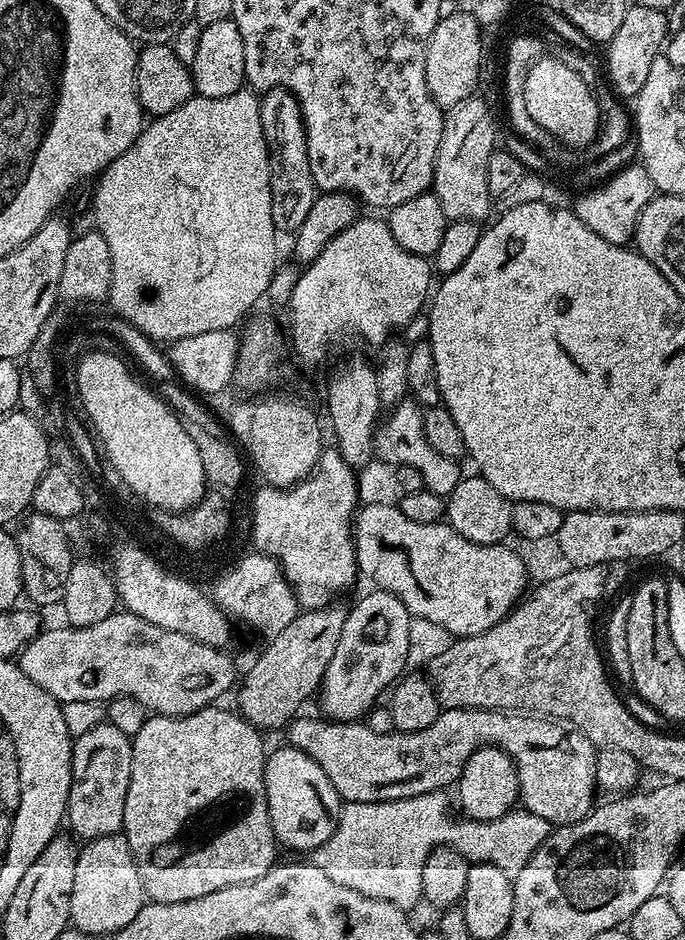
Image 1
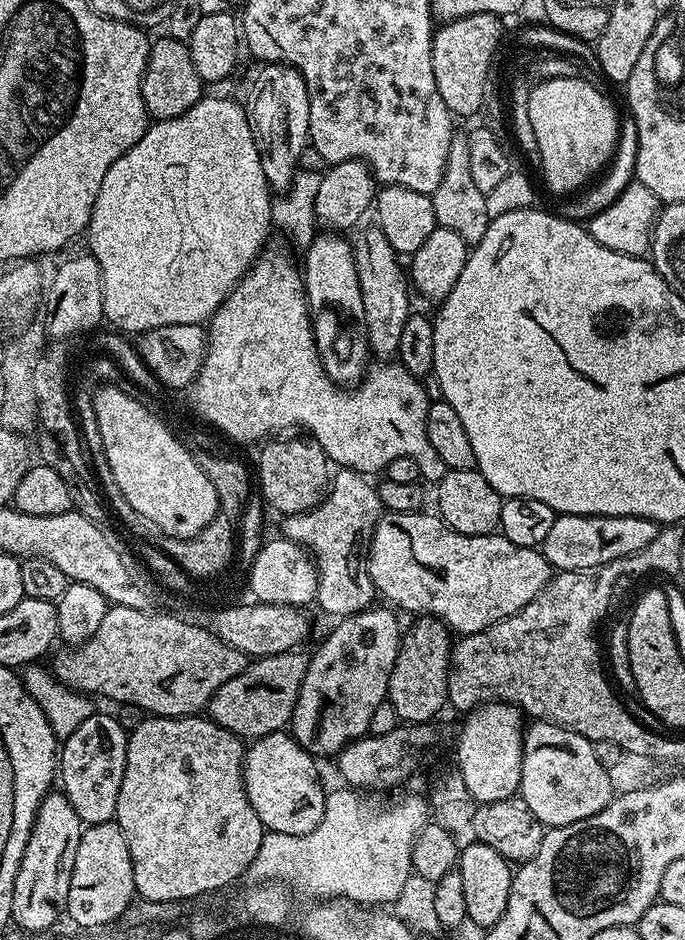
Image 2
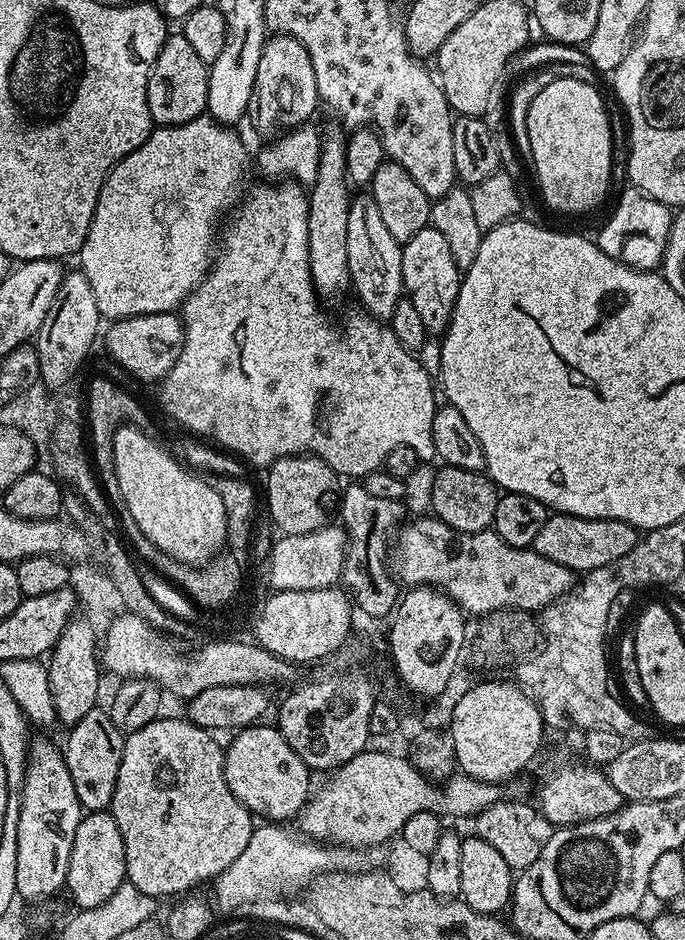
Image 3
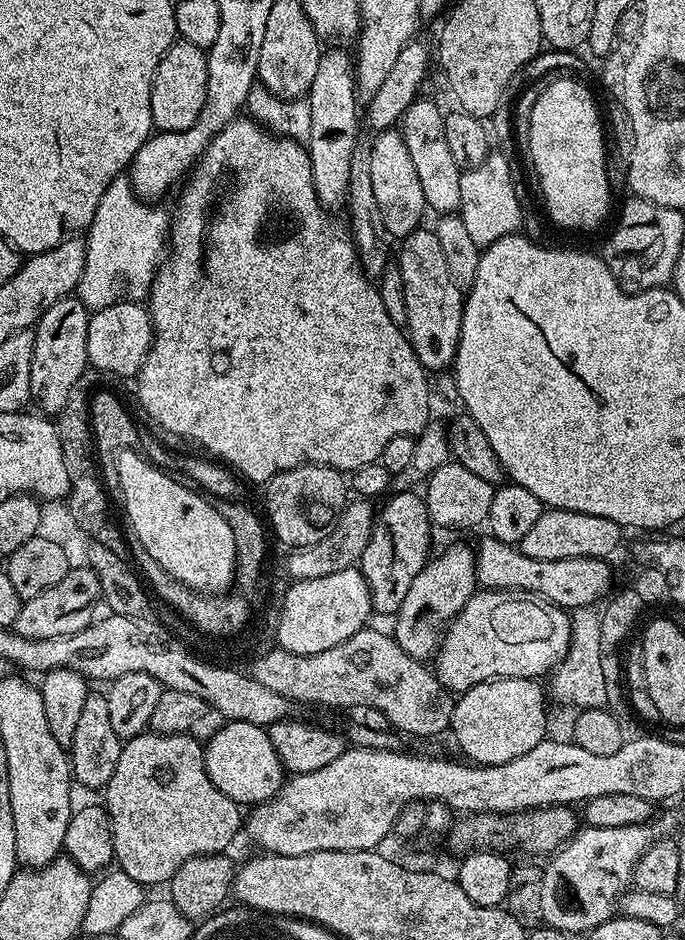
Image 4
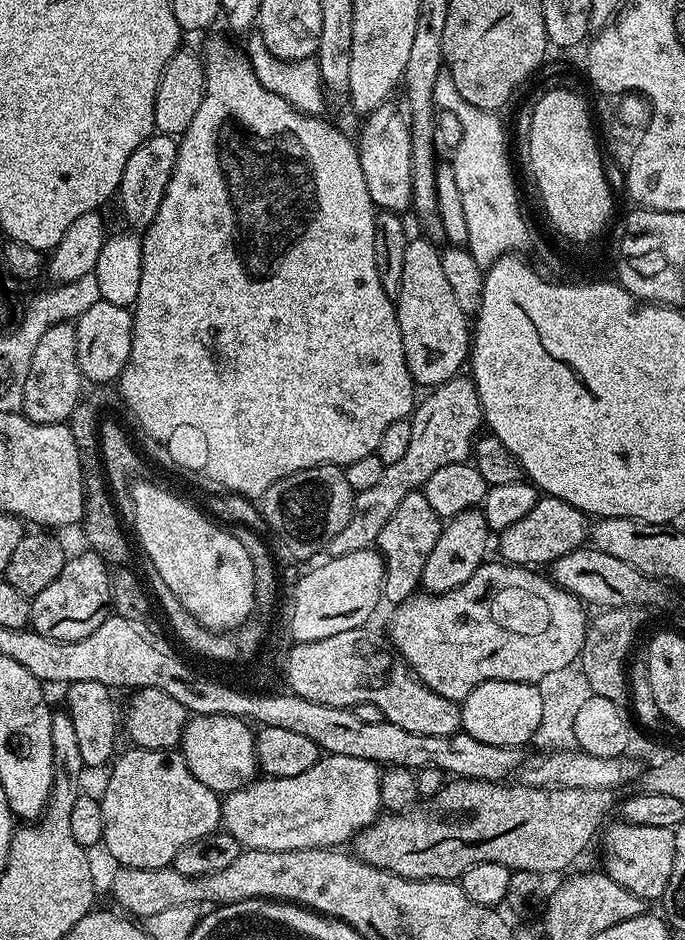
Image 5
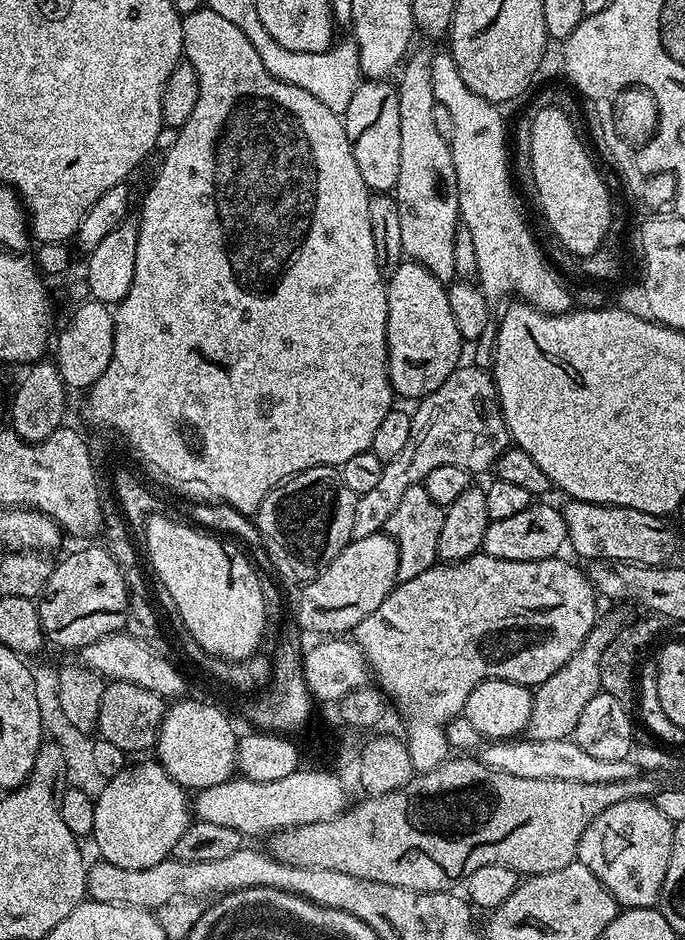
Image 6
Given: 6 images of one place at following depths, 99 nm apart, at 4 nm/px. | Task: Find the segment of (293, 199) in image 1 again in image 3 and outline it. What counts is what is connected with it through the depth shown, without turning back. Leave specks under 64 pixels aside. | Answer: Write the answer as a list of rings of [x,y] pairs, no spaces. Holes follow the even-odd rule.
[[[272,34],[265,39],[262,58],[258,58],[258,78],[254,78],[252,103],[251,119],[256,119],[257,130],[265,132],[268,138],[298,128],[313,119],[311,116],[318,109],[320,95],[314,66],[310,66],[310,54],[306,54],[306,46],[302,46],[298,38]]]

